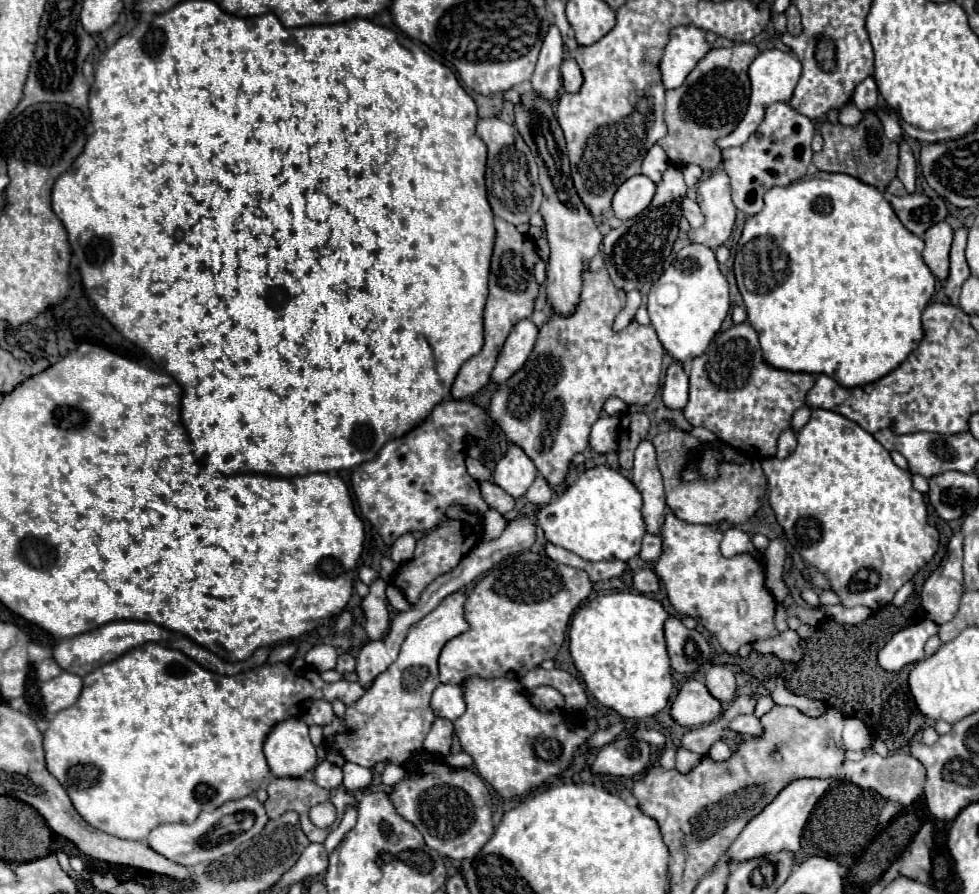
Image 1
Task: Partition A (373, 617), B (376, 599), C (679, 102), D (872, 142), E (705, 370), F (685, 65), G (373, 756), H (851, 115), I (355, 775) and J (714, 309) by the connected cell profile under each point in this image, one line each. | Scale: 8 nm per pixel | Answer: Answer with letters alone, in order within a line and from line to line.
A B
C
D
E
F
G
H
I
J

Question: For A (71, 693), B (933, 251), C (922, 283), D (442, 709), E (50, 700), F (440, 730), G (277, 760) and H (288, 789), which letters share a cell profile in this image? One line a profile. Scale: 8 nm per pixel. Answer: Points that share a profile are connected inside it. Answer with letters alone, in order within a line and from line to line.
A E
B
C
D
F
G
H

